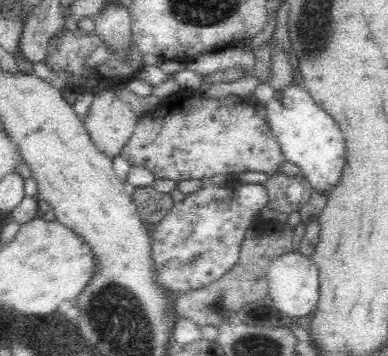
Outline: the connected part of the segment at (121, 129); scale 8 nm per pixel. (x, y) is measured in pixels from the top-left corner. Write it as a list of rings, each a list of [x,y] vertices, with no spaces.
[[[114,89],[95,93],[89,110],[83,123],[91,141],[100,152],[114,158],[133,135],[138,110],[123,102]]]

